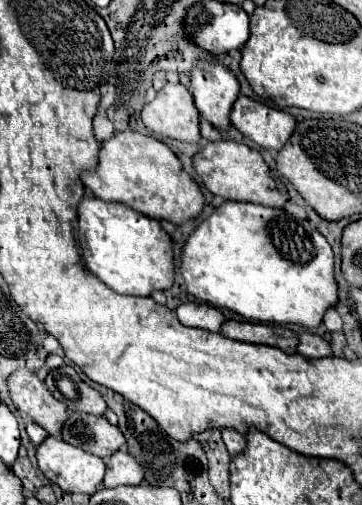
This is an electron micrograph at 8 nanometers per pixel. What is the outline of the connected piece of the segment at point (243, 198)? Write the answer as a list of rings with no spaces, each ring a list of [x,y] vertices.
[[[218,140],[206,144],[202,152],[194,156],[194,168],[206,188],[224,200],[236,200],[236,202],[252,202],[272,208],[284,208],[288,196],[278,188],[278,182],[274,174],[270,172],[268,164],[264,162],[262,154],[258,150],[252,150],[244,144],[232,142],[232,140]]]

